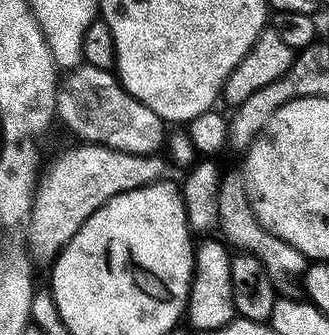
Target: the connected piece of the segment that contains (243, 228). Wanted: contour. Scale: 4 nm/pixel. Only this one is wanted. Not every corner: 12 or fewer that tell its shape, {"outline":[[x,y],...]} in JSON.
{"outline":[[226,175],[219,232],[259,258],[278,297],[300,301],[305,256],[259,222],[244,175]]}

